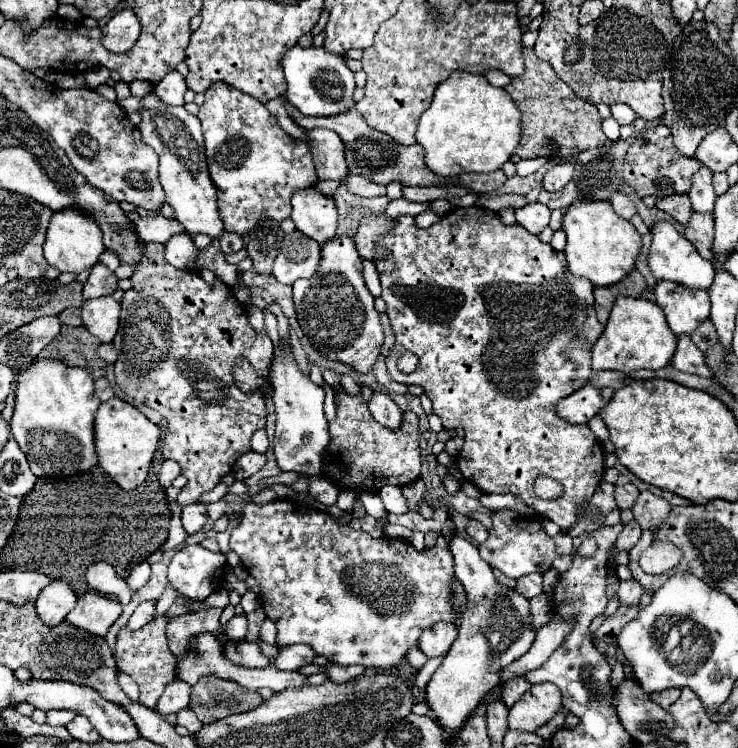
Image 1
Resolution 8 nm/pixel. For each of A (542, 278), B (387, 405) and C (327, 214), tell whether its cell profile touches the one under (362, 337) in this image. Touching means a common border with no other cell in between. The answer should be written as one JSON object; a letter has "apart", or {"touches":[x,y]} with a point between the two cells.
{"A":{"touches":[356,249]},"B":"apart","C":{"touches":[328,241]}}

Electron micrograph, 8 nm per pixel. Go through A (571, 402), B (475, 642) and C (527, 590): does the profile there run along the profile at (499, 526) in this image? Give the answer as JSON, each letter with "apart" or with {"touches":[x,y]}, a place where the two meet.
{"A":"apart","B":{"touches":[482,557]},"C":{"touches":[528,573]}}

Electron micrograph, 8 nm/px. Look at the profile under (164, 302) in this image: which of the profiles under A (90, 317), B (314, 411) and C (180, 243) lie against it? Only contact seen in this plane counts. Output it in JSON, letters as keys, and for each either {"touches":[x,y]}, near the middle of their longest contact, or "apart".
{"A":{"touches":[119,321]},"B":{"touches":[271,364]},"C":{"touches":[175,266]}}

